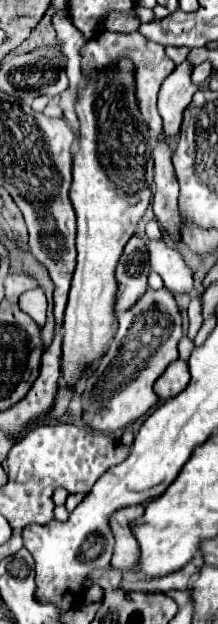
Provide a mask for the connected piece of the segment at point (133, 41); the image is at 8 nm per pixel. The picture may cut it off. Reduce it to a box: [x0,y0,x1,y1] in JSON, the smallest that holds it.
[82,31,174,137]

